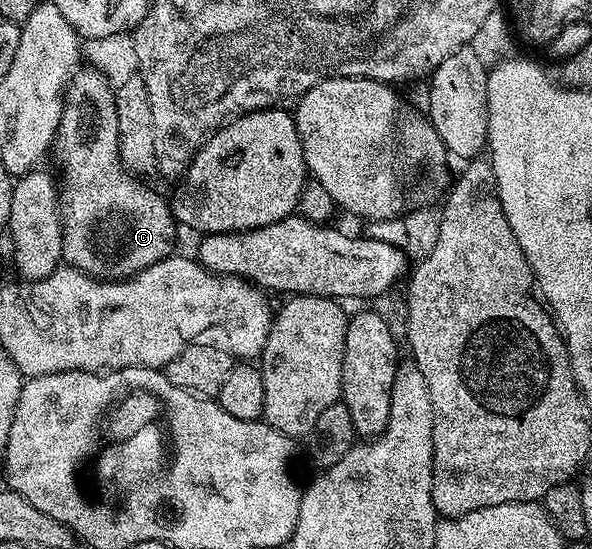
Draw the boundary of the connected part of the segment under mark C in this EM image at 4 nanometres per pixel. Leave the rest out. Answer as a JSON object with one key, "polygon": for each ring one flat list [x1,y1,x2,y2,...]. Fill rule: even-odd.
{"polygon":[[82,68,70,80,64,91,64,104,74,104,80,96,96,96,100,108,102,130,96,134,74,134,74,112,63,105,58,134,54,137,52,158,62,169,60,174,60,213,62,215,62,262,74,269,103,280,121,280,139,274,144,268,171,257,176,223,167,199,145,186,122,164,118,151,117,108,114,103,115,87,110,79,95,68]]}

